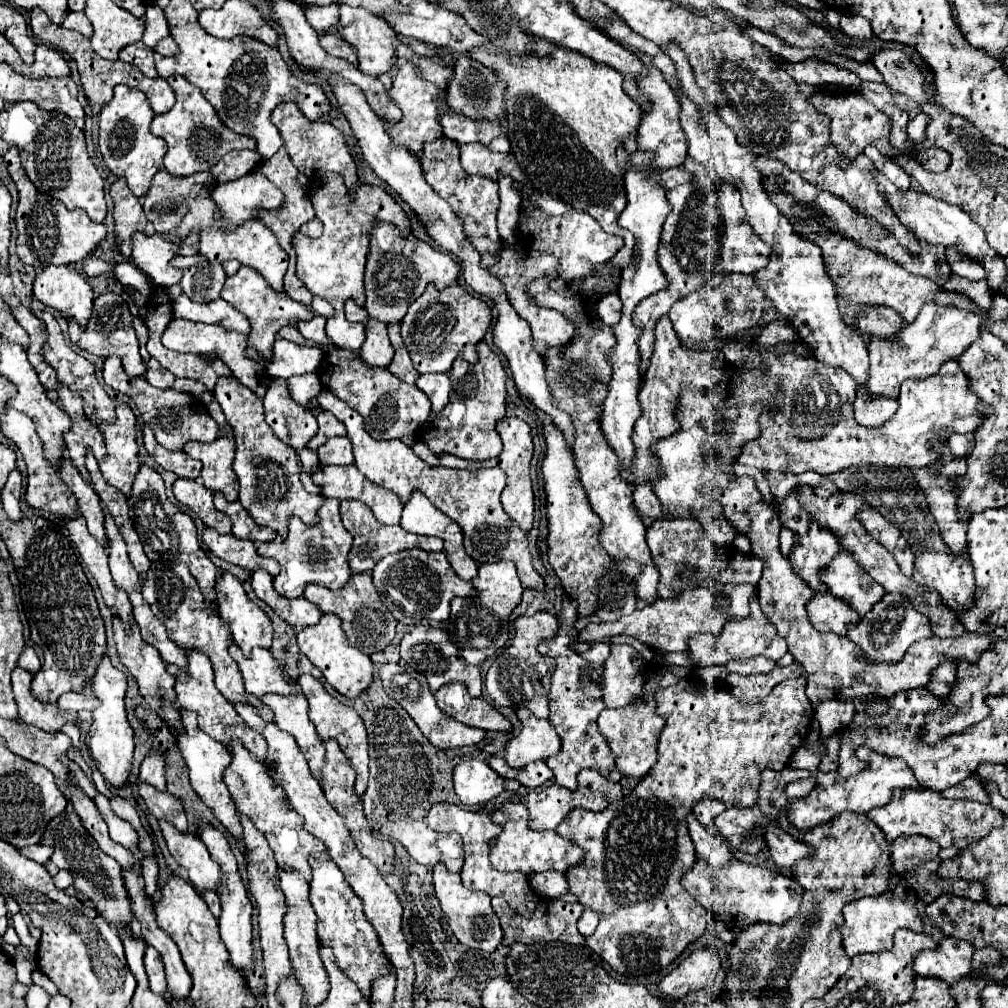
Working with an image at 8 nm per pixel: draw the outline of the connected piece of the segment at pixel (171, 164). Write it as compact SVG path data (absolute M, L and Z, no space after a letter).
M169 76L167 82L177 94L177 102L169 112L157 114L151 122L151 132L167 142L165 168L175 176L191 176L201 170L211 170L231 150L255 150L255 140L235 134L219 120L215 108L205 100L201 90L187 82L183 76Z

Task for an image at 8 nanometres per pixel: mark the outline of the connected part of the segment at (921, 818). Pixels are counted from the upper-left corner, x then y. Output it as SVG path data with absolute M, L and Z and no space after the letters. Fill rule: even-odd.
M895 790L893 800L887 806L871 810L867 816L885 832L889 844L901 834L909 836L921 834L939 842L941 848L963 850L973 842L971 830L975 828L975 824L971 824L967 818L967 812L973 812L973 808L989 808L989 806L971 800L947 800L933 790Z

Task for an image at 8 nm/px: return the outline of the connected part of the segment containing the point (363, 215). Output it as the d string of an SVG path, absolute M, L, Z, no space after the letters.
M321 174L319 178L311 180L309 198L317 218L323 222L323 234L319 238L305 238L303 234L293 236L293 248L297 250L297 276L315 296L329 300L335 308L335 316L327 320L327 336L333 340L333 344L339 348L359 350L365 338L365 326L347 322L343 304L347 298L353 298L359 306L365 304L363 270L369 252L367 234L377 222L391 222L399 226L403 236L409 236L411 222L403 206L395 202L393 196L381 186L359 184L355 196L351 196L343 184L343 178L337 174Z

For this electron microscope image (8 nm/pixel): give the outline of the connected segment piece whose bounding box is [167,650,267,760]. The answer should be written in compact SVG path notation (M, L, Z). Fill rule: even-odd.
M189 650L187 652L187 658L189 658L189 666L187 670L179 670L179 666L171 666L167 664L167 672L173 674L177 678L175 682L175 692L177 692L177 704L181 708L187 708L187 710L195 710L197 716L199 716L199 728L203 732L207 732L211 738L223 742L225 746L229 746L229 742L233 738L239 738L243 742L243 746L253 752L253 756L257 756L259 760L265 758L267 754L267 742L265 738L251 730L243 718L233 710L231 702L227 702L223 698L223 694L215 688L215 682L213 682L213 670L211 670L211 662L209 658L203 654L203 652L197 652L197 650Z

